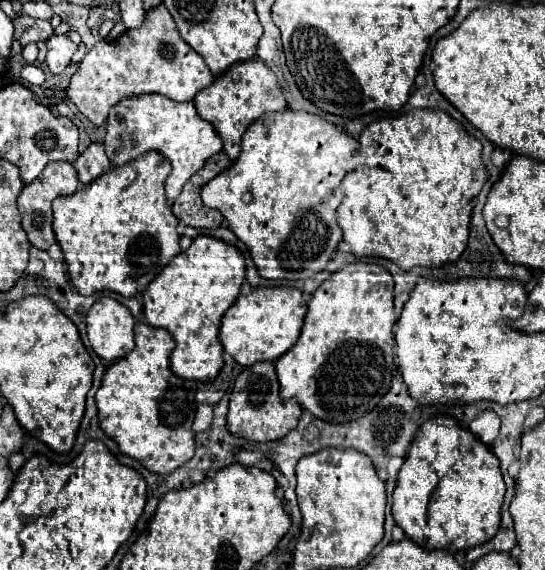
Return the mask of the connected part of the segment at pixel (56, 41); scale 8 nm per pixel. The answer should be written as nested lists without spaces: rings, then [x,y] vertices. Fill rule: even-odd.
[[[53,35],[51,39],[47,39],[47,65],[51,73],[65,71],[75,51],[77,51],[77,45],[71,43],[65,35]]]

